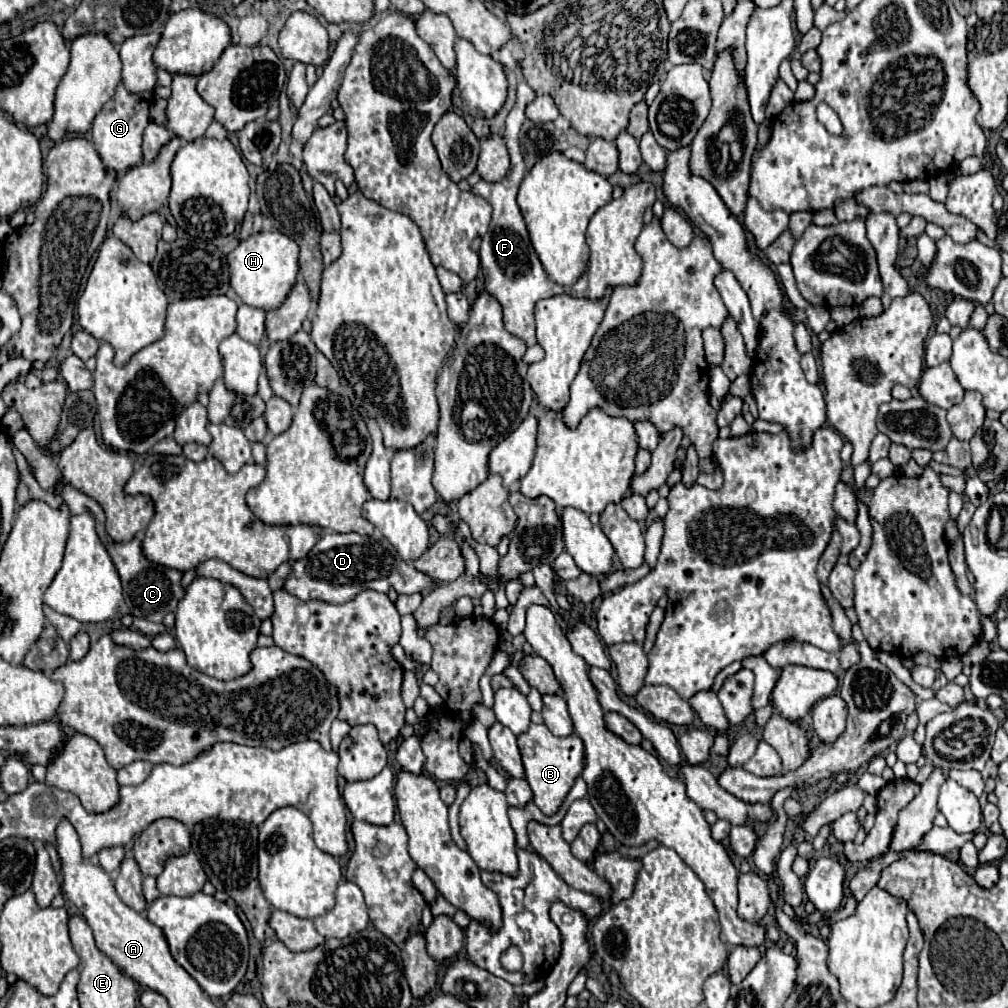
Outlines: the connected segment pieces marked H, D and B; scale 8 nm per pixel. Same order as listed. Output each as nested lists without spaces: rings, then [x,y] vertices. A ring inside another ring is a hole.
[[[260,231],[248,237],[228,253],[232,289],[250,307],[260,307],[264,311],[278,309],[298,281],[298,251],[300,247],[296,241],[280,231]]]
[[[324,531],[324,535],[310,549],[310,553],[292,565],[292,573],[288,575],[284,589],[300,597],[302,601],[318,599],[328,603],[346,603],[366,589],[378,593],[388,593],[390,589],[394,589],[396,593],[412,595],[412,593],[424,593],[432,585],[434,581],[426,573],[418,571],[412,563],[406,565],[398,557],[390,541],[386,541],[384,537],[370,539],[358,533],[342,535],[334,531]]]
[[[530,723],[530,729],[522,733],[522,737],[518,737],[518,747],[526,769],[526,781],[534,793],[534,803],[544,815],[550,817],[560,809],[574,781],[582,775],[582,769],[586,763],[584,743],[578,735],[558,737],[558,735],[552,735],[546,725]]]

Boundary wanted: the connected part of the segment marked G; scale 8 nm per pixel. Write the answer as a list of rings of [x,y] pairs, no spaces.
[[[122,83],[116,87],[114,97],[102,107],[92,123],[92,143],[106,167],[114,171],[128,171],[142,161],[142,131],[150,123],[148,111],[150,101],[146,95],[134,97],[132,93],[126,93],[126,89],[122,89]]]

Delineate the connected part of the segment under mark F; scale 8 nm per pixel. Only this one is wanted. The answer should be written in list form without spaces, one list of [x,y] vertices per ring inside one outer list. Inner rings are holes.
[[[520,79],[518,89],[516,89],[516,103],[506,117],[506,125],[504,125],[504,133],[502,133],[510,156],[508,175],[506,175],[506,179],[498,181],[498,183],[480,181],[472,187],[474,195],[480,195],[482,199],[486,199],[492,205],[490,229],[482,237],[482,245],[480,245],[480,253],[478,253],[482,273],[484,273],[484,289],[502,305],[506,331],[510,335],[522,339],[526,343],[526,347],[536,345],[536,325],[534,325],[536,301],[564,293],[564,287],[550,281],[550,277],[546,275],[532,243],[530,243],[526,223],[524,223],[524,219],[520,215],[520,207],[516,203],[516,193],[518,193],[520,181],[524,179],[524,173],[526,173],[526,165],[524,165],[524,159],[522,159],[522,153],[518,147],[518,131],[526,119],[524,109],[534,99],[536,99],[536,93],[526,85],[524,79]]]

